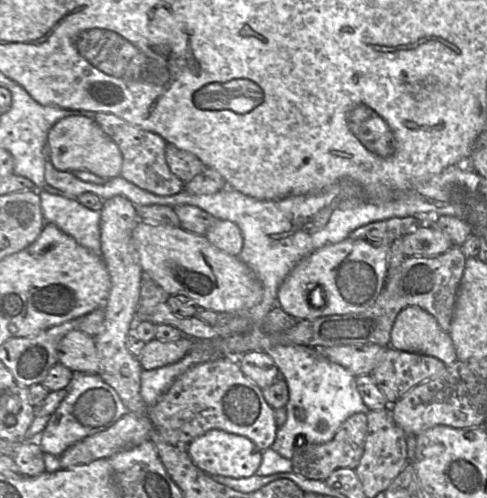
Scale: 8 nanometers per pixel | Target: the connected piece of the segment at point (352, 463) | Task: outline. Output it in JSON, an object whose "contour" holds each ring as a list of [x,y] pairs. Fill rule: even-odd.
{"contour":[[[356,413],[350,416],[338,429],[333,439],[323,444],[305,443],[303,437],[298,437],[303,444],[295,445],[291,459],[292,472],[306,479],[325,481],[337,469],[355,469],[364,453],[368,431],[367,420],[367,415],[364,413]]]}

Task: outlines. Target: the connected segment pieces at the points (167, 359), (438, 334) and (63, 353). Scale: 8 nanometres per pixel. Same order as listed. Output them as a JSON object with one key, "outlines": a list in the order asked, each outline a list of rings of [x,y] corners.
{"outlines":[[[[186,336],[174,341],[154,338],[145,344],[138,359],[143,370],[152,370],[180,361],[193,347],[194,340]]],[[[419,306],[403,309],[391,331],[390,347],[435,357],[445,365],[458,361],[450,334],[441,329],[436,318]]],[[[77,329],[67,333],[58,345],[58,363],[73,373],[97,375],[99,358],[94,338]]]]}

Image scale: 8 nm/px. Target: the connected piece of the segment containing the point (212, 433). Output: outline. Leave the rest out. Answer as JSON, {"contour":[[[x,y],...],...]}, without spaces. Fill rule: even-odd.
{"contour":[[[212,429],[195,438],[186,446],[193,463],[208,475],[235,479],[254,475],[262,461],[262,451],[248,438],[223,430]]]}

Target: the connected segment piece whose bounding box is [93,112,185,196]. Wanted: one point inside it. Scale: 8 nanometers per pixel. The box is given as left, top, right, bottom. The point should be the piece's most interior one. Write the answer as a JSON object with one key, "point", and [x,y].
{"point":[144,165]}

